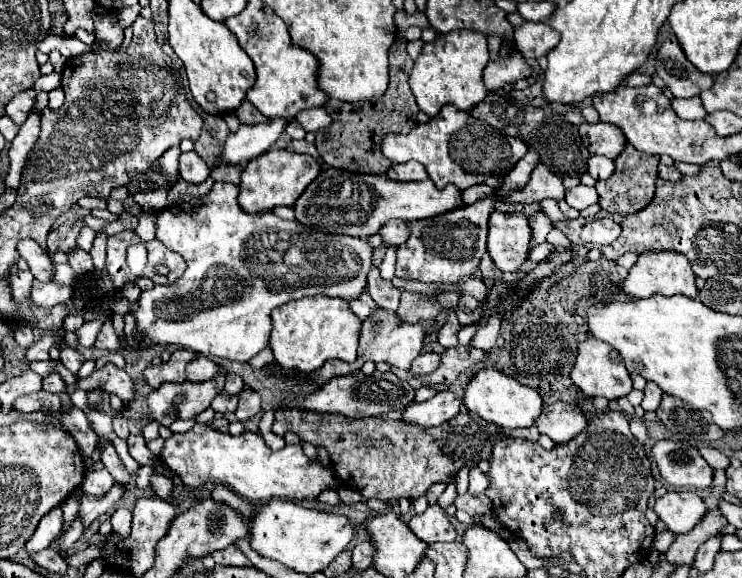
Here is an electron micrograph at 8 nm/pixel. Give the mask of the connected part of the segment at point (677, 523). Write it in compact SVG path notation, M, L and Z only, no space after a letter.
M666 492L656 500L654 512L674 534L692 530L706 512L706 504L694 492Z

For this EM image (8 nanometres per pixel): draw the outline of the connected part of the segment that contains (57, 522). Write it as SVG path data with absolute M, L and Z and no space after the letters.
M56 506L52 512L48 512L42 518L42 522L38 524L34 536L26 542L26 546L24 546L26 552L28 554L36 554L36 552L42 552L44 548L48 548L50 542L60 536L62 522L64 522L64 514L60 512L60 506Z

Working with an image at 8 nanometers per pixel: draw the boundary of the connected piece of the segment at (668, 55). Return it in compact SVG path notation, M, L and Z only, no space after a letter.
M668 34L664 44L658 48L654 68L676 98L698 96L714 82L712 76L706 76L704 72L698 72L694 66L688 64L674 34Z

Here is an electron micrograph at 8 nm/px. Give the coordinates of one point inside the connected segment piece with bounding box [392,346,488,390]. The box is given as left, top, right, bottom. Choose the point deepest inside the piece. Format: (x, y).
(453, 361)

